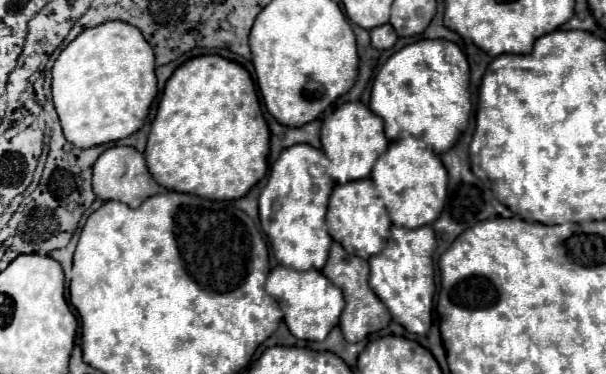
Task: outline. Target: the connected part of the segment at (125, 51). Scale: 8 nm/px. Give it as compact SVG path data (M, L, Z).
M119 19L81 31L53 65L53 101L61 127L67 141L81 149L139 131L155 95L153 49L135 25Z

